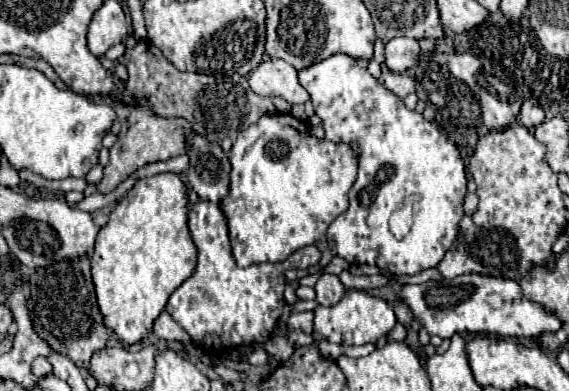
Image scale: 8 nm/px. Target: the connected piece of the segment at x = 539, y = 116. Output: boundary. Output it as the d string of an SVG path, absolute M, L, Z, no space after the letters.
M525 100L519 112L519 122L523 126L527 126L529 130L533 130L537 124L541 124L545 120L545 112L543 108L535 102L535 100Z

